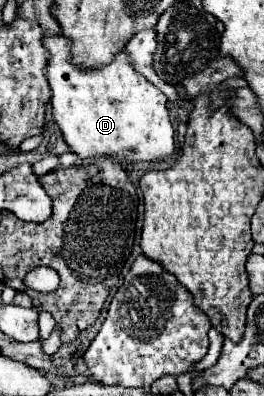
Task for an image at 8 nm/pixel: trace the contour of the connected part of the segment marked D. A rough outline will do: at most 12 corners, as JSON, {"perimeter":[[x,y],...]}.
{"perimeter":[[46,37],[52,117],[82,159],[164,161],[166,95],[122,51],[100,69]]}

